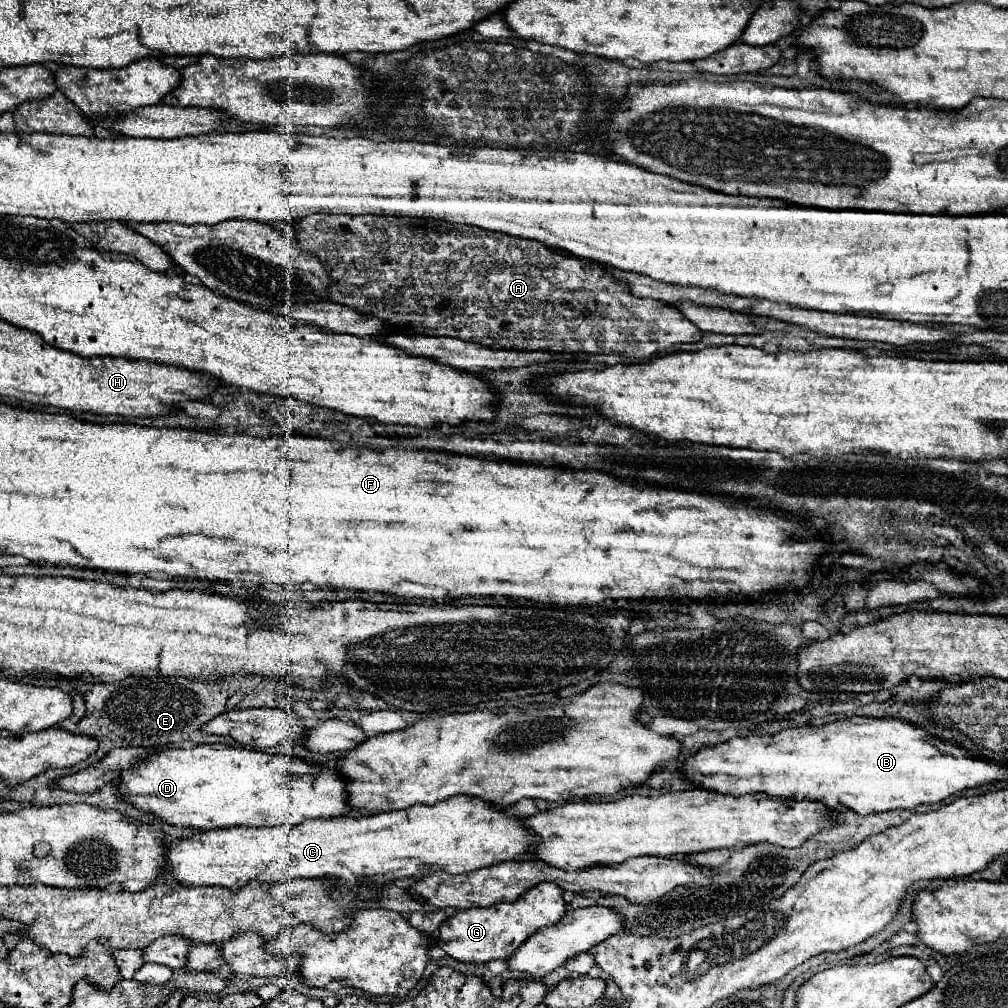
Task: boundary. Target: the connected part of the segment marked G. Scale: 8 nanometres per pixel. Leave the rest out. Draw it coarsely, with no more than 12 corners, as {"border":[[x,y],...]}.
{"border":[[540,882],[516,902],[460,910],[436,944],[454,960],[510,958],[566,912]]}

